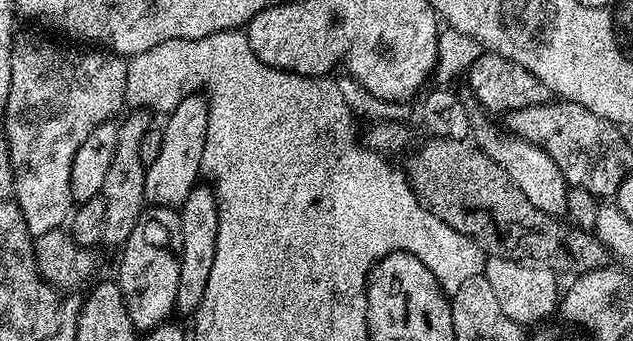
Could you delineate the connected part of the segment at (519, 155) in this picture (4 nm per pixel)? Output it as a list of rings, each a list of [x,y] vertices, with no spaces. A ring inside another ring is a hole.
[[[471,115],[470,130],[473,143],[477,144],[481,152],[488,154],[488,158],[492,158],[496,166],[504,169],[508,178],[512,178],[512,182],[520,186],[520,190],[524,190],[524,198],[528,198],[528,202],[532,202],[536,210],[544,210],[544,214],[549,216],[565,217],[568,185],[564,174],[560,174],[560,166],[556,166],[556,162],[552,162],[552,158],[548,158],[548,154],[544,154],[540,146],[520,139],[519,136],[503,130],[499,125],[498,129],[492,121],[485,120],[490,118],[482,116]]]

